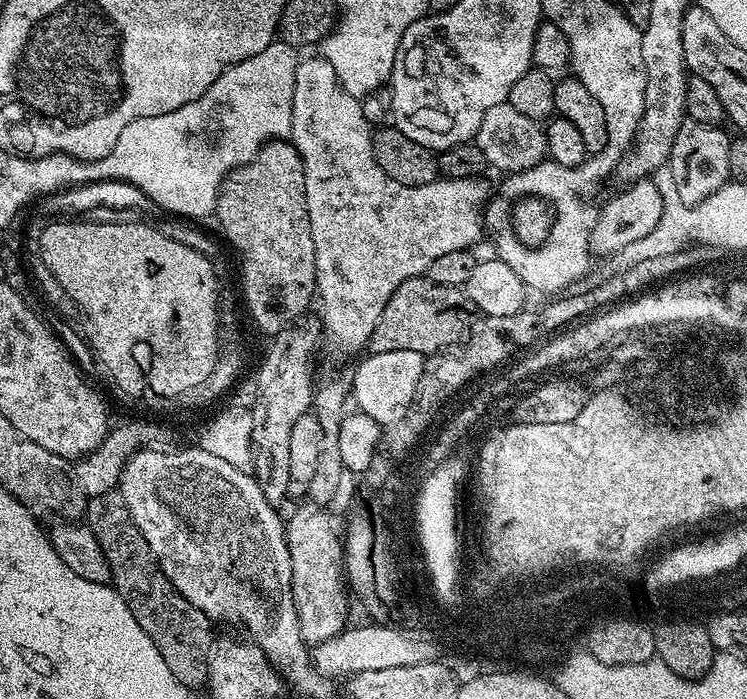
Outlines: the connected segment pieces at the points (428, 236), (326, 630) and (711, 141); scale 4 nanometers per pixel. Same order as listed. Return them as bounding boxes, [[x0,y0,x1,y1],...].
[[290,54,490,356],[286,502,349,645],[667,119,730,204]]

